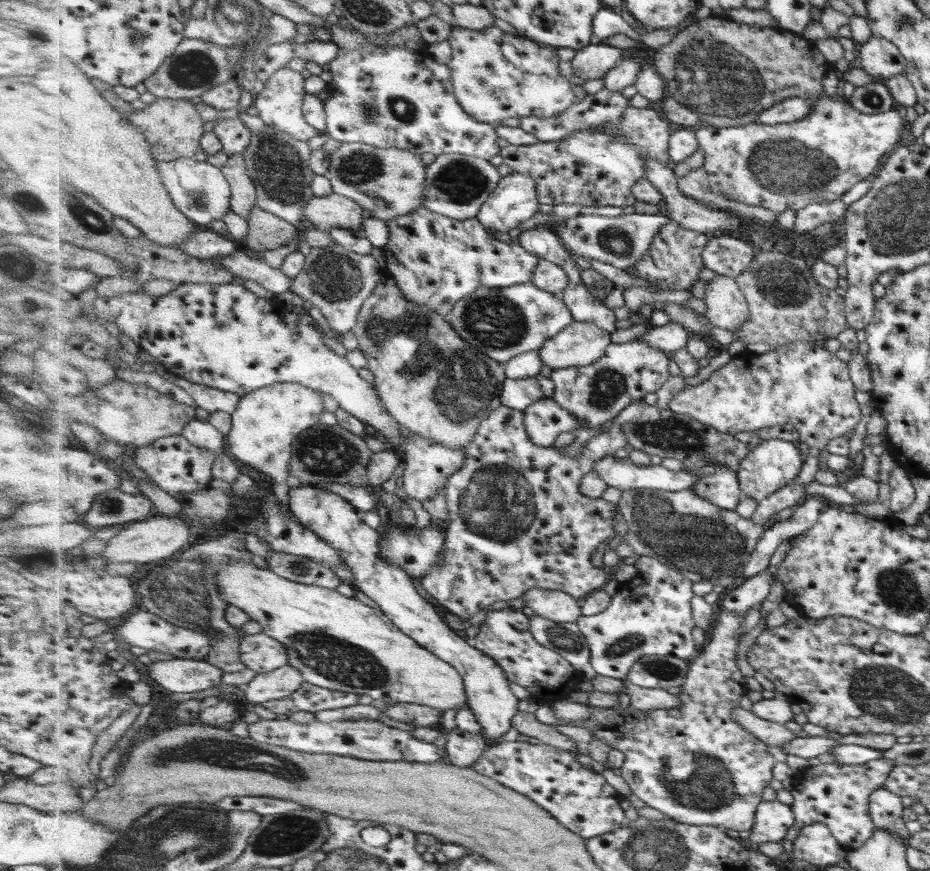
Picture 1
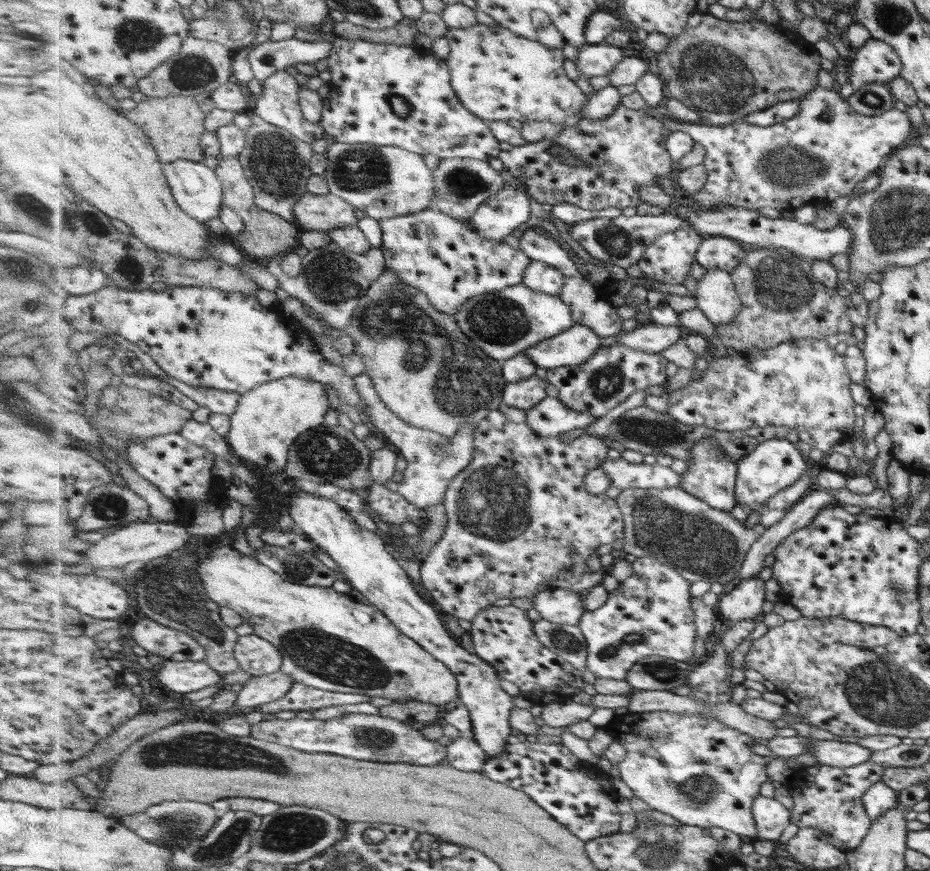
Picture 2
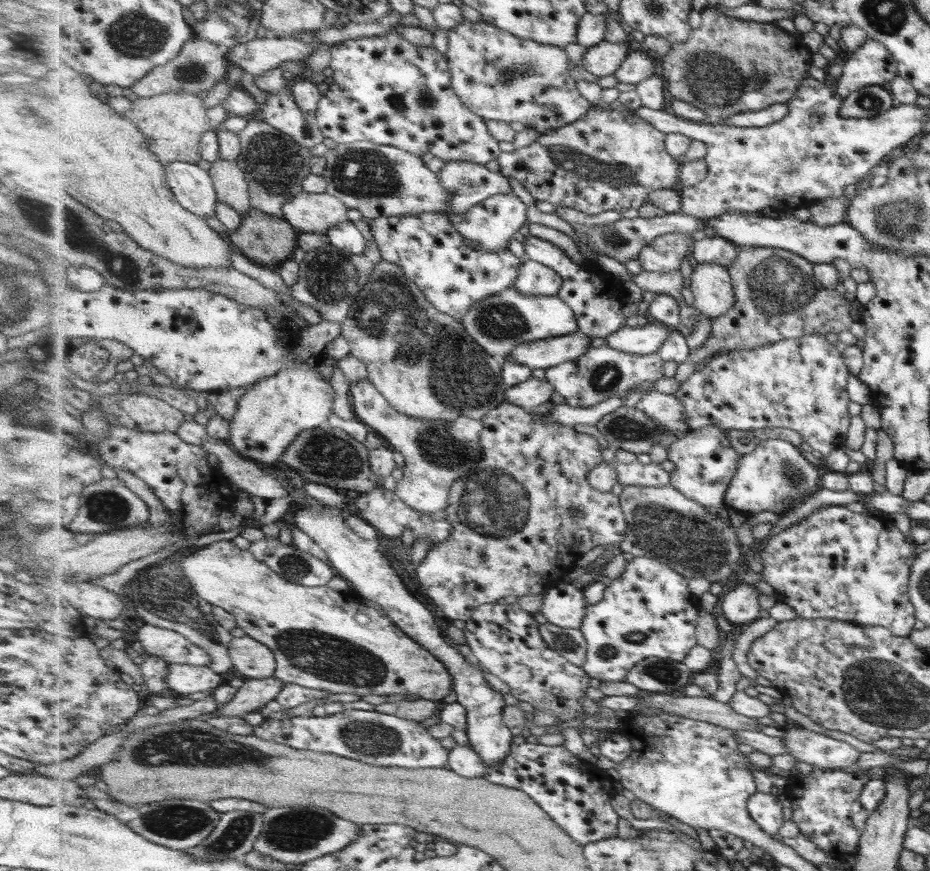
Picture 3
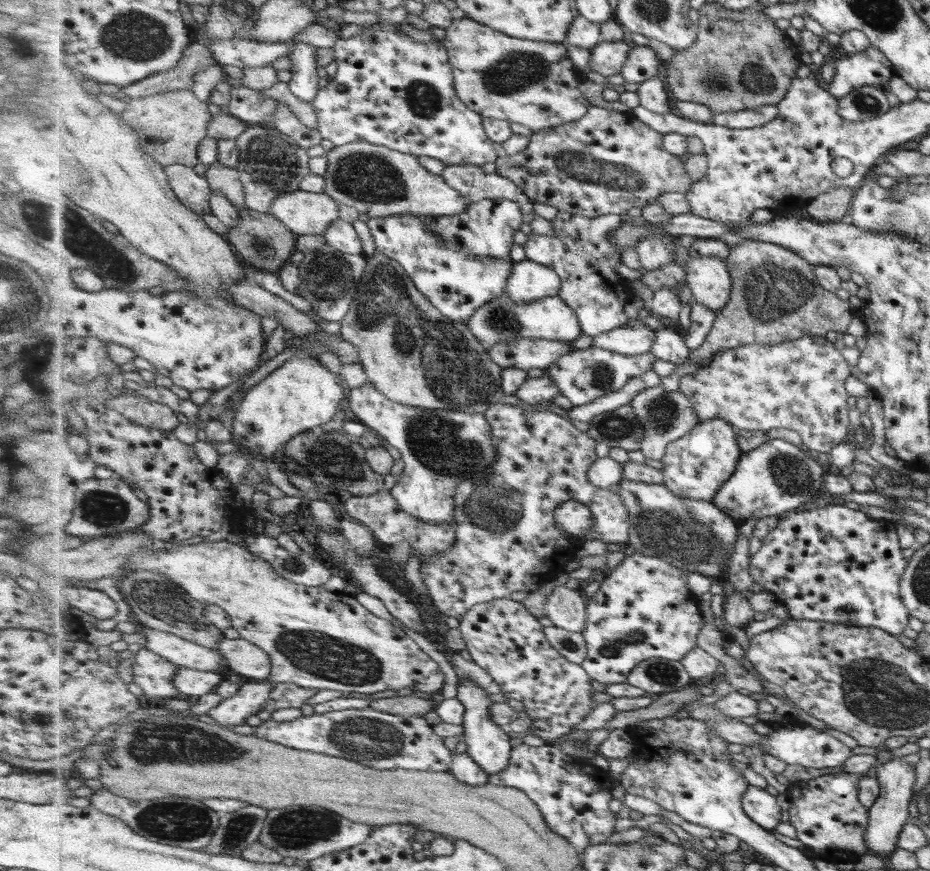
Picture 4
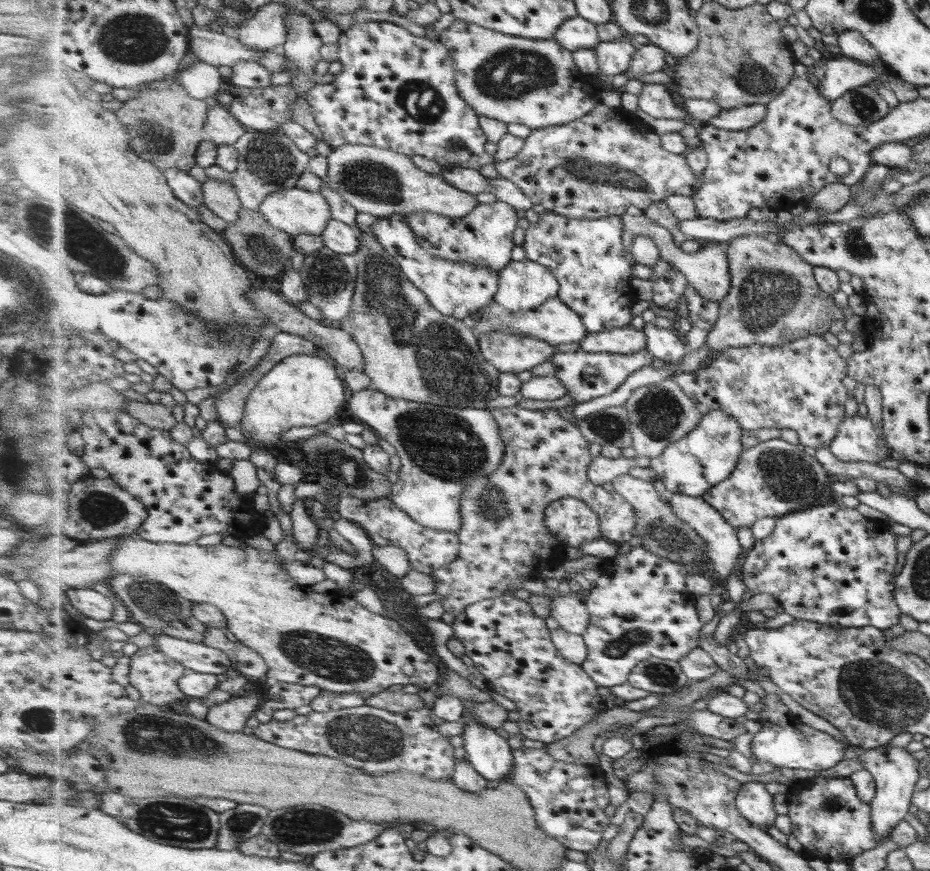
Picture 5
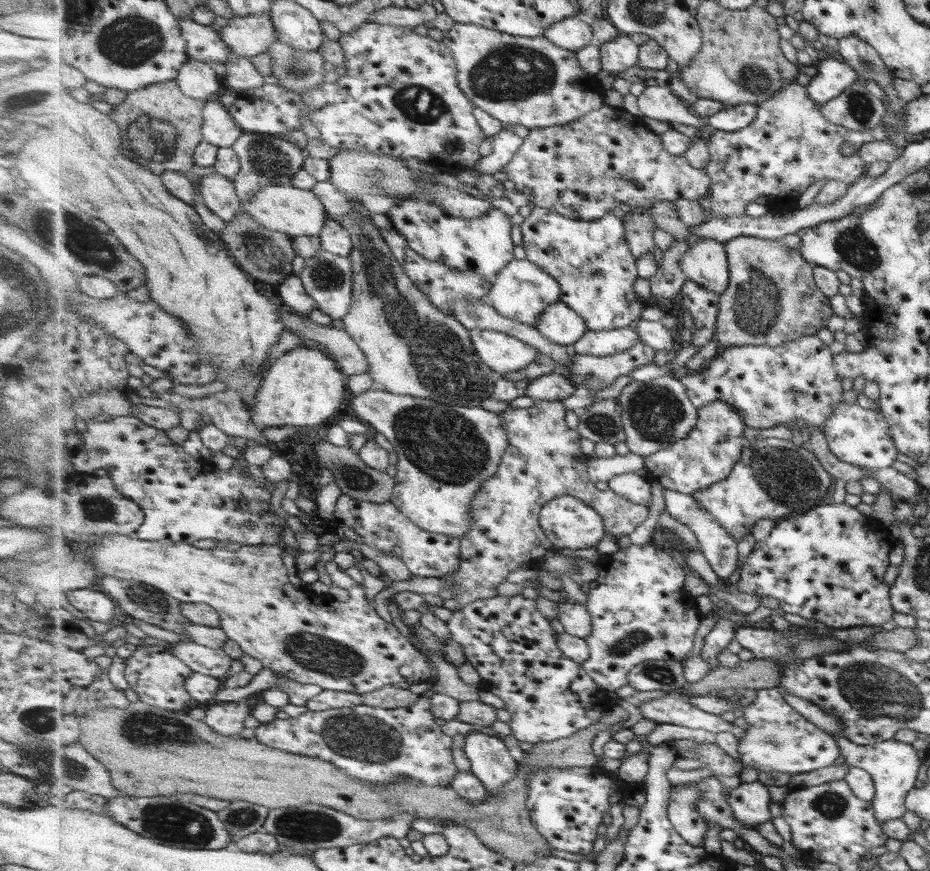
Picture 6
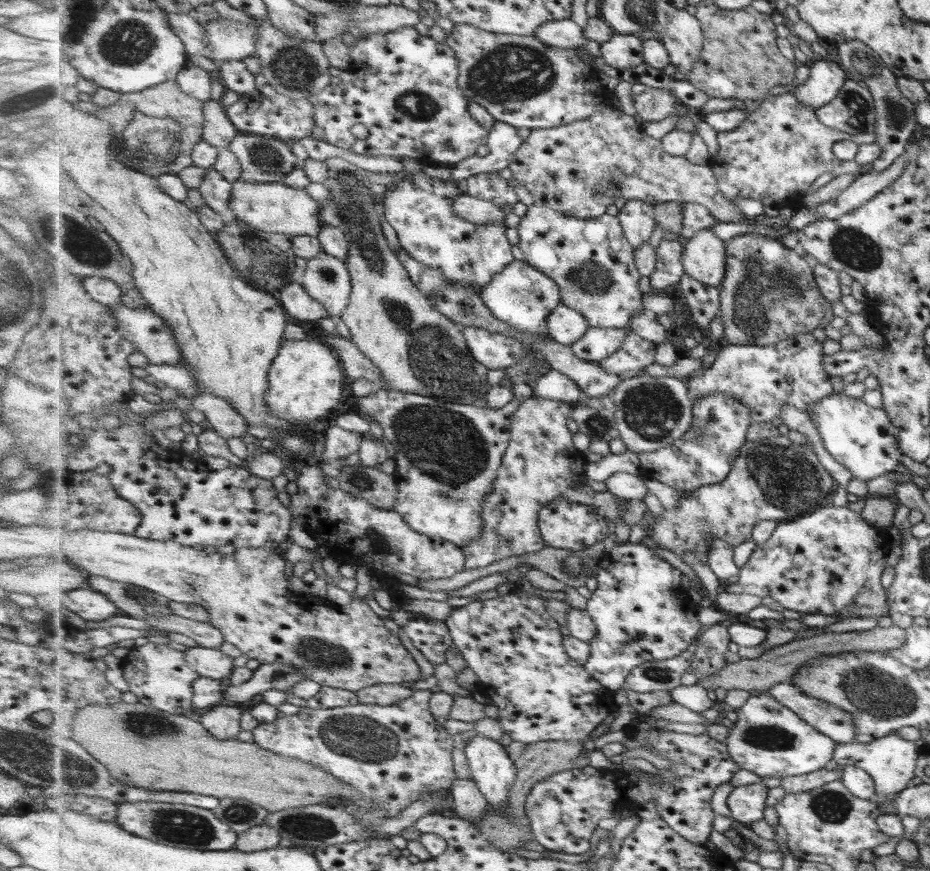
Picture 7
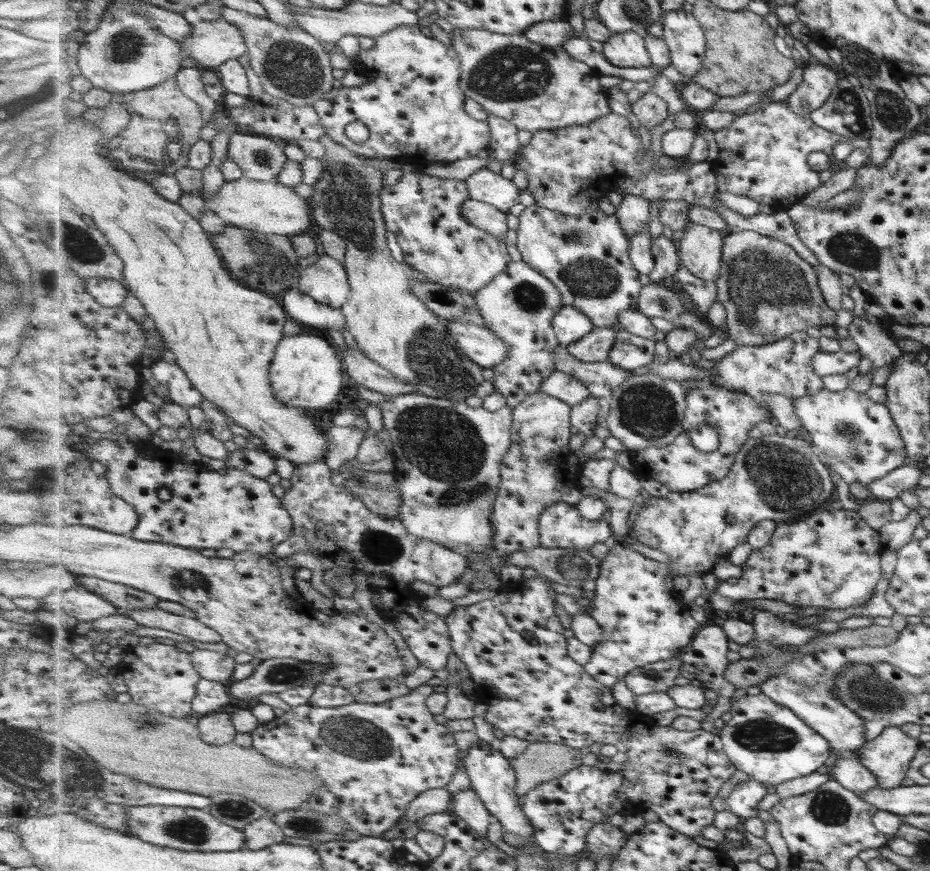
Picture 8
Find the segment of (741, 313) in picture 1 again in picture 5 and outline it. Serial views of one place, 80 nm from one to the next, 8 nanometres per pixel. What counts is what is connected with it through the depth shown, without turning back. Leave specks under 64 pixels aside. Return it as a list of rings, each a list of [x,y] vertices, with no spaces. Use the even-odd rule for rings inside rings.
[[[623,213],[621,220],[623,220],[623,228],[625,228],[625,230],[623,230],[625,259],[631,265],[637,263],[632,254],[633,238],[637,235],[649,236],[649,238],[653,238],[653,242],[657,244],[657,248],[659,248],[659,252],[661,252],[661,259],[667,260],[673,267],[678,269],[685,278],[687,278],[687,285],[694,286],[698,290],[699,296],[721,303],[729,294],[730,288],[732,287],[732,273],[730,272],[727,249],[723,247],[723,244],[708,242],[699,252],[684,253],[681,248],[674,245],[671,234],[667,229],[653,223],[644,214],[631,216]]]

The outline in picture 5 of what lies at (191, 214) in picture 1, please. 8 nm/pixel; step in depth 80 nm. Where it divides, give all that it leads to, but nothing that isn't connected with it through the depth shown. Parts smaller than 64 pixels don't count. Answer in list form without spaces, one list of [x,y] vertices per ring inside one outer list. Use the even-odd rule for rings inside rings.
[[[171,167],[164,170],[166,179],[172,191],[193,208],[204,204],[204,190],[202,182],[191,176],[190,171],[182,168]]]

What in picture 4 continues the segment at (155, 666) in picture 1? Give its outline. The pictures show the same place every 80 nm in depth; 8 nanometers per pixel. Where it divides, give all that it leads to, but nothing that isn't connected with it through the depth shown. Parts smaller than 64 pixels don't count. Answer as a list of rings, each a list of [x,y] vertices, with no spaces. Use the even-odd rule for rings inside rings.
[[[179,666],[174,683],[180,692],[186,697],[203,697],[213,693],[223,677],[213,671],[204,671],[186,666]]]

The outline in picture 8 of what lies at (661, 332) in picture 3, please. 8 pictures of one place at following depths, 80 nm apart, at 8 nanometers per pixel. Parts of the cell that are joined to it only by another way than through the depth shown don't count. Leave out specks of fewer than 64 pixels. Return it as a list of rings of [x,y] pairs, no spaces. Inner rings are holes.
[[[595,327],[589,335],[568,345],[569,352],[585,362],[605,362],[616,341],[616,328]]]

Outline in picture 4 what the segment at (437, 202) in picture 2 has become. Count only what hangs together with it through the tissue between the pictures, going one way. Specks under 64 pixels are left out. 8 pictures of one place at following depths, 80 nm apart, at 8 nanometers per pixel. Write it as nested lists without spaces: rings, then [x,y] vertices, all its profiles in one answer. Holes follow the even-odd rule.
[[[447,165],[443,171],[445,182],[456,188],[461,196],[469,202],[479,202],[485,199],[509,199],[521,205],[521,212],[533,217],[533,199],[529,199],[523,190],[512,180],[499,173],[487,173],[481,166]]]

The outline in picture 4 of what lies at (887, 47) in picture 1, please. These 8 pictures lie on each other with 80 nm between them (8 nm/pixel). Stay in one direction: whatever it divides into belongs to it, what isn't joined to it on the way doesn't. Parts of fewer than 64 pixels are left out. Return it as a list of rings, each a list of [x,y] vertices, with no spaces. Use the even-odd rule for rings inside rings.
[[[873,45],[863,52],[834,56],[835,74],[829,84],[829,92],[838,99],[843,98],[851,89],[861,86],[884,87],[895,74],[889,60]]]

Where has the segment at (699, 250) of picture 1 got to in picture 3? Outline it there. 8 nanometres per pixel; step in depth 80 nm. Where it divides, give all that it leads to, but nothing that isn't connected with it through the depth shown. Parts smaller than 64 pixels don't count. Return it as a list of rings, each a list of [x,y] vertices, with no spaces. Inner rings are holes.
[[[691,233],[663,234],[640,250],[638,262],[645,271],[675,272],[693,249]]]

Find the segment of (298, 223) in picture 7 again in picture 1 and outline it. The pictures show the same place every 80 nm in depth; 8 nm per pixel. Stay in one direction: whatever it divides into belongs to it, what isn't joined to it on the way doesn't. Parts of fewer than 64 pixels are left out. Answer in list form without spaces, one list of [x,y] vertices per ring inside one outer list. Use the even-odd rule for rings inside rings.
[[[334,192],[329,196],[314,196],[305,206],[304,218],[312,222],[313,227],[328,233],[332,228],[359,230],[364,223],[363,212],[365,208],[356,200]]]

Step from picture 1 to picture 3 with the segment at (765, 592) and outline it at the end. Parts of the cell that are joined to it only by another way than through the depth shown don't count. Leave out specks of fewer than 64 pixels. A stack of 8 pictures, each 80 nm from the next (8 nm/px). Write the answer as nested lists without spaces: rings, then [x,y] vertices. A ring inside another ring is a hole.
[[[738,583],[729,592],[724,592],[720,596],[724,618],[734,627],[747,626],[757,620],[761,614],[759,594],[757,586],[743,583]]]

